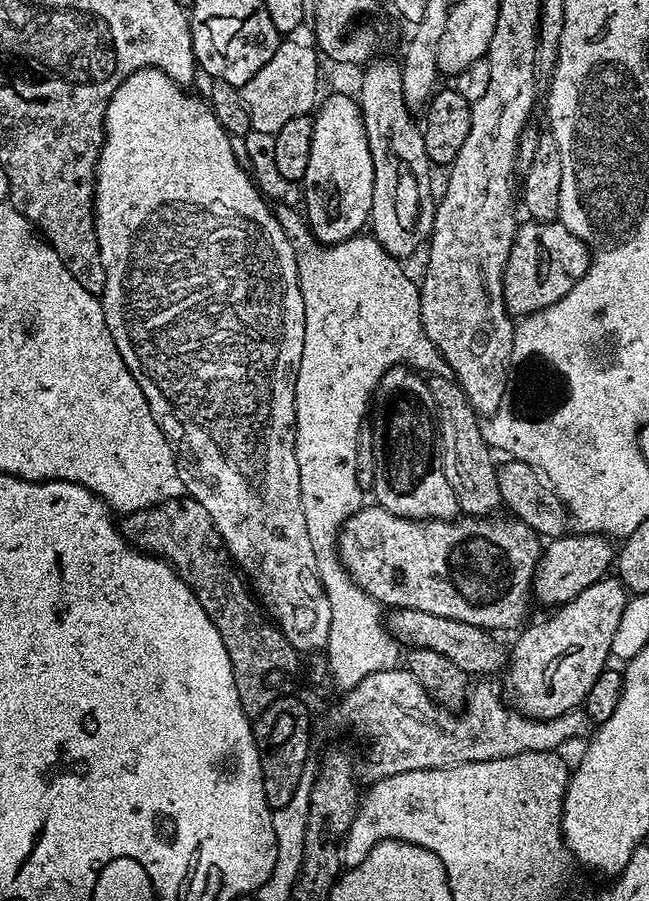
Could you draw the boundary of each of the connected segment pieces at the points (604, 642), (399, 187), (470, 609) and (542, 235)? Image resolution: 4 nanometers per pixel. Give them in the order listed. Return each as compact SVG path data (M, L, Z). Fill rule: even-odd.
M605 578L594 582L594 586L586 586L578 598L559 605L553 611L556 612L553 616L548 616L537 624L529 623L519 633L521 636L517 638L516 645L510 648L506 671L502 676L502 684L512 707L532 720L553 720L567 712L577 711L609 663L607 660L612 656L614 630L618 630L618 622L622 622L622 614L629 599L629 591L619 579Z
M376 58L363 69L364 81L360 84L358 103L364 118L370 142L370 158L374 162L375 219L388 220L384 228L383 243L390 255L397 258L412 256L425 247L432 235L437 197L432 197L432 176L428 173L430 161L424 145L424 133L412 121L413 113L406 106L402 94L399 63L394 59Z
M361 506L356 512L349 516L348 521L340 528L338 551L340 553L340 563L343 564L344 569L351 574L355 584L366 590L381 606L409 608L410 610L426 610L426 614L438 614L438 618L454 618L458 622L470 622L470 626L478 626L479 628L489 630L516 627L516 629L519 629L521 625L529 619L529 617L527 618L528 596L530 600L530 593L534 588L536 563L540 560L540 553L542 551L541 537L537 536L533 528L526 526L521 520L515 518L503 520L503 515L500 514L493 515L491 518L461 515L454 520L411 520L410 518L399 516L379 506L368 507L369 506Z
M529 219L527 223L521 223L517 227L504 271L504 301L508 311L516 318L531 316L533 312L540 312L546 306L554 306L554 302L566 298L566 294L570 294L570 290L574 290L574 286L586 274L590 259L588 247L574 234L570 234L564 224L533 219Z

